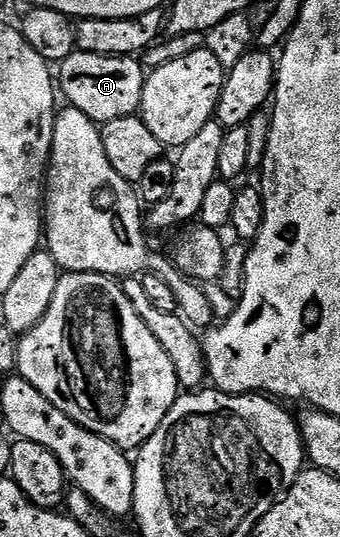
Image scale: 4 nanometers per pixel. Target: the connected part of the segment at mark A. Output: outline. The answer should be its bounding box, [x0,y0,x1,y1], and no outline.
[57,53,145,123]

